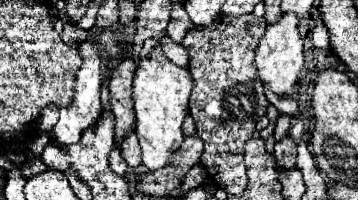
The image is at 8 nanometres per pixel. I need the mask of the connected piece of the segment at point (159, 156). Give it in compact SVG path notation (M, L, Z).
M146 40L140 52L140 66L134 76L134 110L136 110L136 132L142 148L142 164L148 170L160 170L168 164L170 156L180 148L184 134L182 124L188 112L188 98L190 98L190 72L188 68L174 66L160 46L160 40Z

